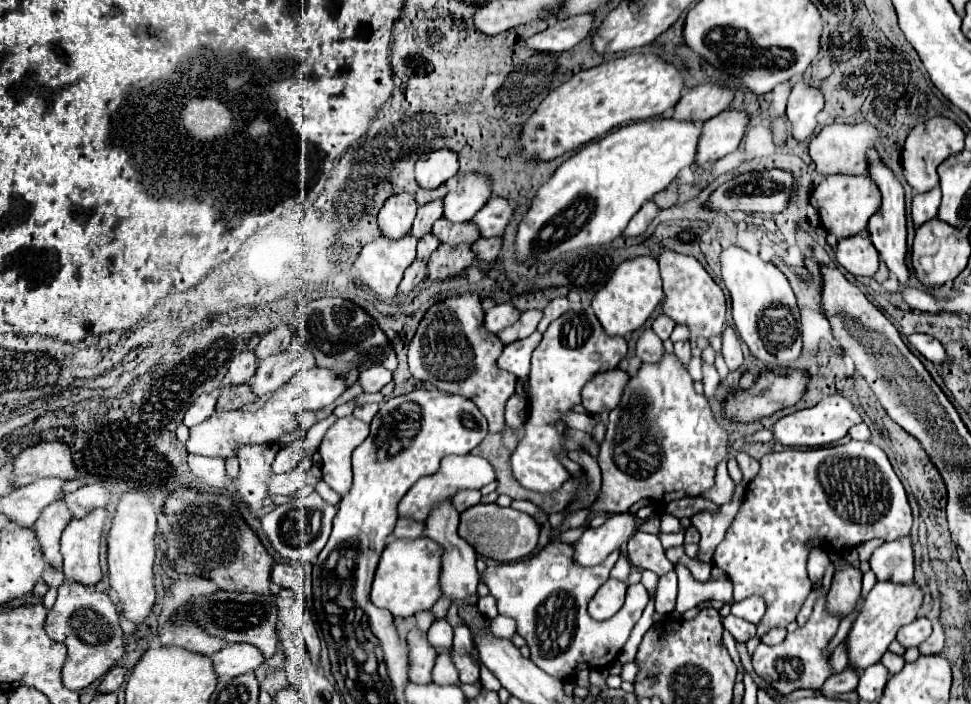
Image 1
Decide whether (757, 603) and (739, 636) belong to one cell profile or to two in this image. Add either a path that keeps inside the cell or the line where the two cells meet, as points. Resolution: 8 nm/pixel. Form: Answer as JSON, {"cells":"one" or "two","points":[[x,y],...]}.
{"cells":"two","points":[[731,613],[734,616],[737,616],[738,618],[743,618],[744,620],[747,620],[748,622],[751,622],[752,624],[756,625]]}

